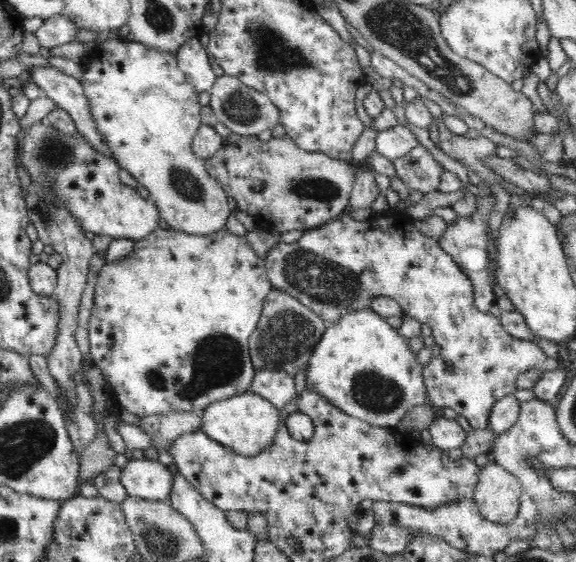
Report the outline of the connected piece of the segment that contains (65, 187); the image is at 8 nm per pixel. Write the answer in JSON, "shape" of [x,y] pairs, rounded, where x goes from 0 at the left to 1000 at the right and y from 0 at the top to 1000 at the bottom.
{"shape":[[[63,217],[45,235],[40,274],[35,283],[57,319],[92,311],[102,343],[116,354],[123,374],[137,386],[144,409],[196,425],[243,431],[271,411],[278,400],[280,377],[262,356],[247,352],[234,335],[214,327],[205,311],[208,292],[170,276],[163,263],[144,251],[144,240],[118,246],[97,228],[83,230]]]}

